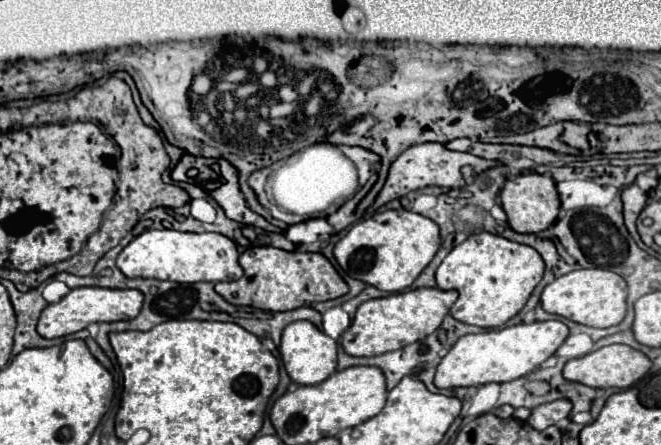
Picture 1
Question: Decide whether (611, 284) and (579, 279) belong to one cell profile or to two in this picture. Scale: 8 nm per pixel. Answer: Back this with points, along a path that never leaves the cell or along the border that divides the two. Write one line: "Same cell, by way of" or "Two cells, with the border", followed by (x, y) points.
Same cell, by way of (595, 282)

